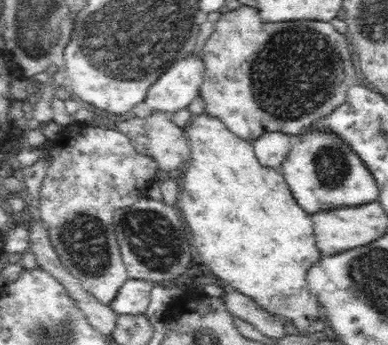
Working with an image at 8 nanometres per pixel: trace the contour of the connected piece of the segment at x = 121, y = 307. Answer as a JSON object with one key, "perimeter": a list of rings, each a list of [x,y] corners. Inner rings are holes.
{"perimeter":[[[130,278],[117,293],[109,307],[119,315],[143,315],[151,303],[154,283]]]}

